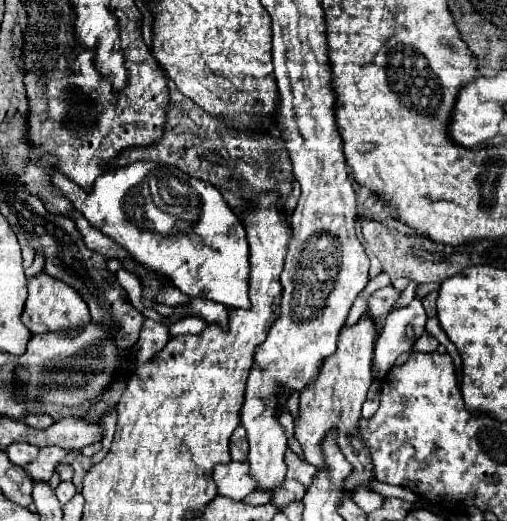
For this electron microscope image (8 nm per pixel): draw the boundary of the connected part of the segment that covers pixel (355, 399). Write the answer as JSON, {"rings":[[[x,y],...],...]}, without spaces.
{"rings":[[[363,314],[361,320],[353,326],[345,326],[345,330],[341,330],[341,338],[337,342],[335,354],[323,360],[317,378],[313,380],[313,384],[309,384],[301,392],[301,400],[299,400],[299,420],[295,426],[295,438],[299,440],[303,448],[303,460],[313,466],[321,466],[323,462],[321,448],[319,448],[321,438],[329,432],[329,428],[335,426],[339,430],[337,444],[341,446],[341,452],[355,468],[353,478],[349,478],[349,484],[351,484],[349,492],[355,486],[369,486],[367,482],[369,478],[373,478],[373,472],[371,472],[373,466],[369,462],[367,450],[361,446],[359,440],[351,440],[351,434],[357,428],[357,422],[361,418],[361,404],[365,402],[367,390],[373,380],[371,364],[373,364],[373,346],[377,336],[379,336],[377,322],[369,314]]]}

